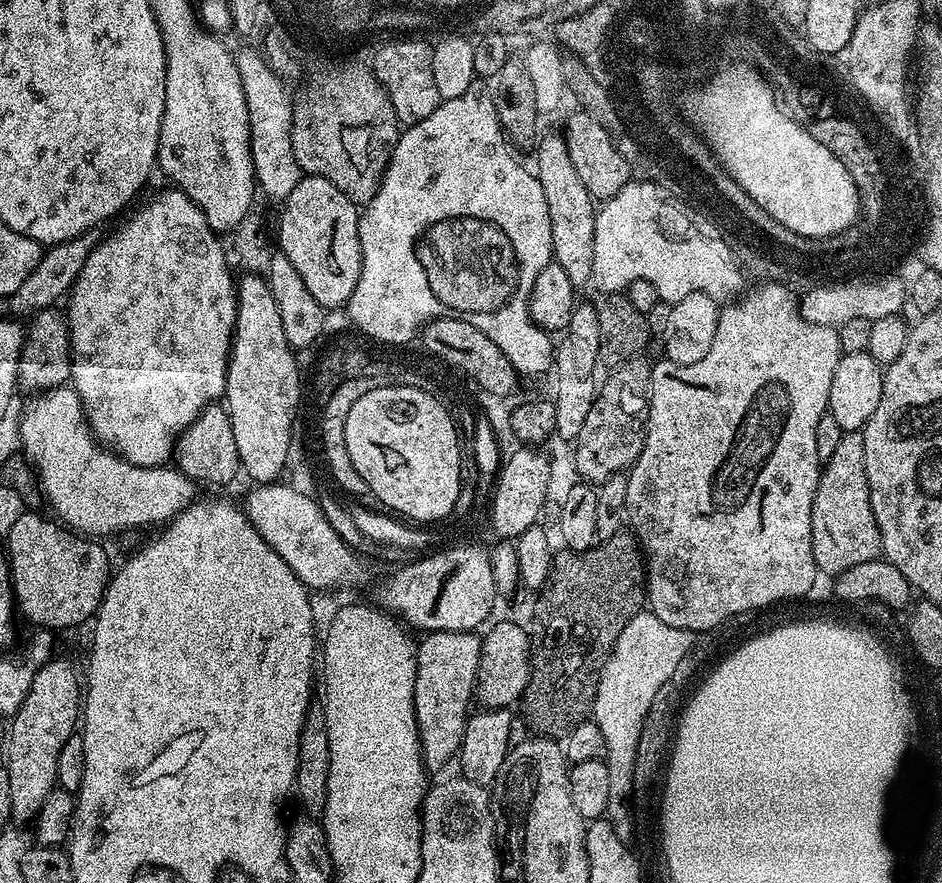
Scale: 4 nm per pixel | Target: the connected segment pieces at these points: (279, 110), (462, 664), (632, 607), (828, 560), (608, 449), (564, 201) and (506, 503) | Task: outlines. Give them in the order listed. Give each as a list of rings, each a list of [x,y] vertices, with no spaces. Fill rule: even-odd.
[[[244,48],[237,51],[239,76],[250,112],[251,156],[259,191],[276,202],[283,202],[304,175],[293,150],[293,97],[290,92],[288,94],[283,79],[277,73],[275,75],[266,62],[266,56],[257,50]]]
[[[429,632],[423,637],[424,641],[419,641],[416,650],[416,677],[414,678],[414,714],[418,722],[418,734],[420,735],[421,758],[424,762],[425,769],[444,768],[448,763],[453,763],[454,757],[460,751],[460,743],[464,737],[464,728],[468,725],[470,707],[468,703],[473,703],[474,693],[476,690],[476,675],[480,665],[480,641],[481,637],[476,632]]]
[[[622,531],[609,535],[609,540],[601,539],[585,552],[557,551],[553,555],[550,574],[544,587],[539,589],[536,611],[530,616],[535,621],[535,635],[530,639],[532,669],[528,675],[522,705],[528,711],[528,716],[536,727],[535,731],[549,738],[563,737],[574,726],[589,719],[592,703],[596,701],[600,675],[610,658],[614,642],[618,642],[618,634],[622,634],[622,630],[626,630],[626,622],[630,622],[630,618],[637,616],[645,607],[644,554],[640,551],[640,541],[635,535]]]
[[[863,431],[845,432],[838,446],[834,446],[834,454],[823,461],[820,470],[810,518],[810,538],[817,569],[829,578],[835,578],[852,566],[870,562],[881,555],[880,535],[870,506],[865,466]]]
[[[633,358],[620,364],[620,371],[608,381],[602,396],[594,396],[590,414],[586,414],[586,422],[582,422],[582,430],[574,439],[574,472],[581,481],[599,486],[606,478],[618,474],[616,468],[623,467],[636,456],[643,428],[645,389],[651,382],[652,369],[649,361]]]
[[[555,134],[550,137],[540,136],[538,145],[540,149],[536,152],[535,175],[542,186],[542,194],[546,194],[546,210],[550,214],[550,234],[552,235],[552,255],[555,263],[566,270],[566,275],[570,277],[573,289],[580,290],[592,280],[593,270],[593,248],[594,230],[596,229],[596,204],[591,194],[582,186],[582,178],[578,176],[578,170],[574,168],[574,162],[570,158],[568,141],[563,135]]]
[[[520,446],[520,449],[503,461],[495,479],[495,492],[492,496],[492,514],[490,528],[500,538],[521,536],[527,528],[533,527],[540,519],[540,511],[546,507],[550,496],[550,477],[552,465],[549,458],[543,456],[532,446]]]

